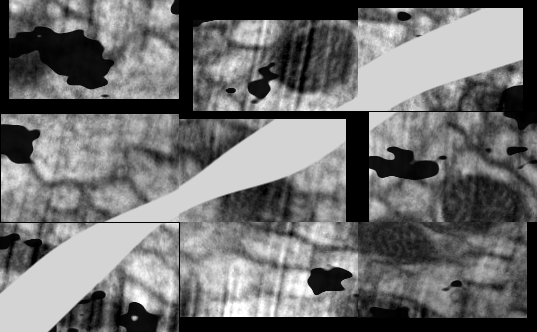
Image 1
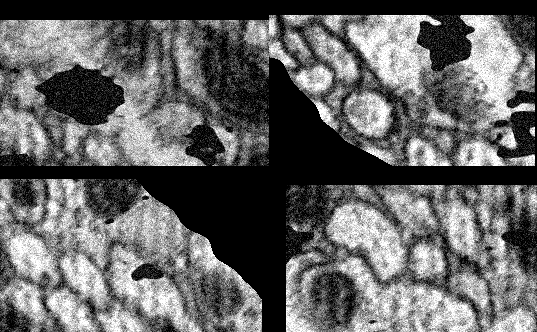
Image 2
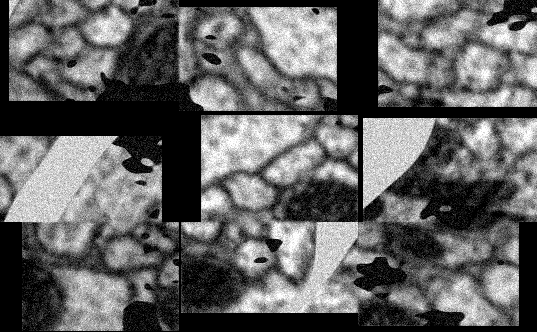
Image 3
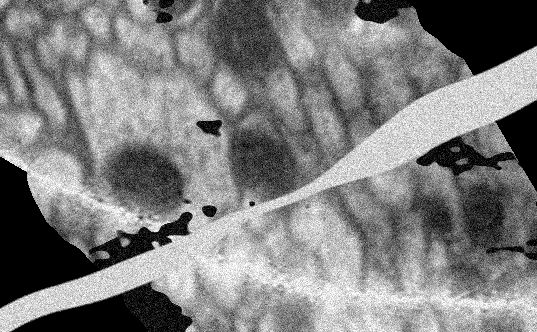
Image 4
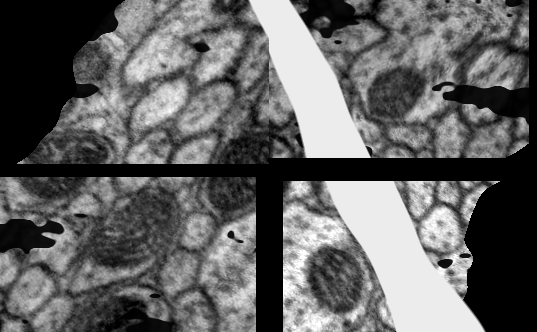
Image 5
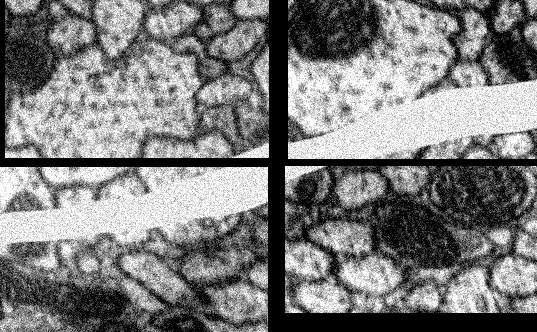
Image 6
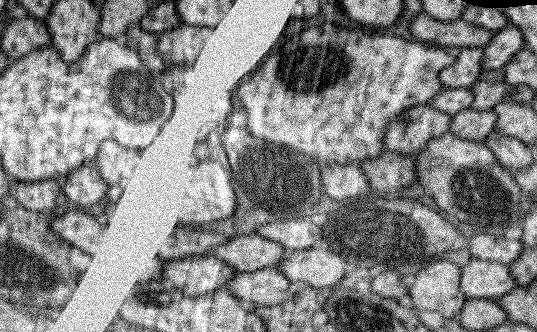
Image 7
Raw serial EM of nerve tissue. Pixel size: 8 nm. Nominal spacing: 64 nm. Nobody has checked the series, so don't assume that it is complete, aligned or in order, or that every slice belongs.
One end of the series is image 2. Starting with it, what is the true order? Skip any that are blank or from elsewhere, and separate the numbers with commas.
2, 7, 5, 4, 1, 6, 3

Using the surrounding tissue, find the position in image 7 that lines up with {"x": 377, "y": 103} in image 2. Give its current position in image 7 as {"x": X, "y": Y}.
{"x": 367, "y": 14}

